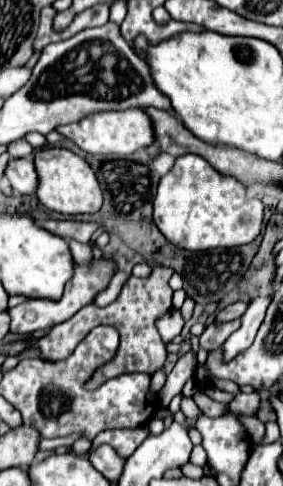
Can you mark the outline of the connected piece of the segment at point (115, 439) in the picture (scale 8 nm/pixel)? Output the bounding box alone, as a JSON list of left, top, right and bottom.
[80,425,150,459]

